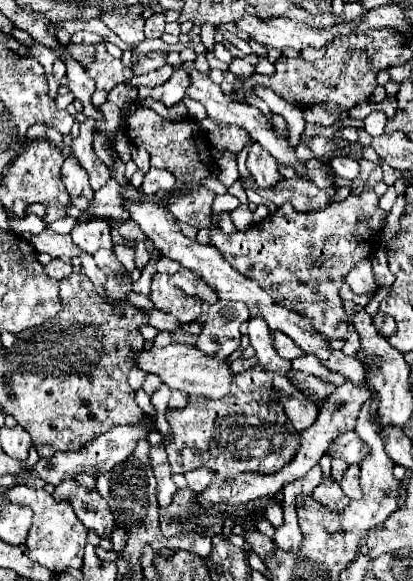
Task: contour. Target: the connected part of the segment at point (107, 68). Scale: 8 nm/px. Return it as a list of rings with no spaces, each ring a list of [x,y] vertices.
[[[102,43],[96,45],[96,59],[90,67],[86,67],[86,71],[90,79],[94,79],[96,83],[96,93],[92,97],[92,103],[98,107],[106,101],[112,87],[124,83],[130,77],[130,71],[122,65],[122,61],[114,59]]]

